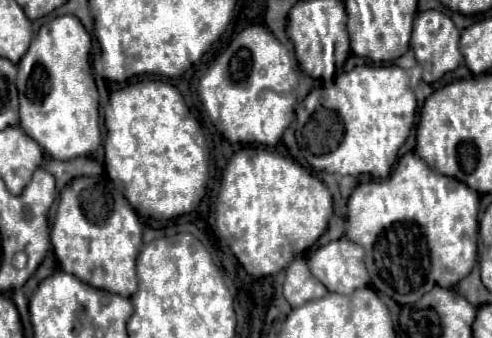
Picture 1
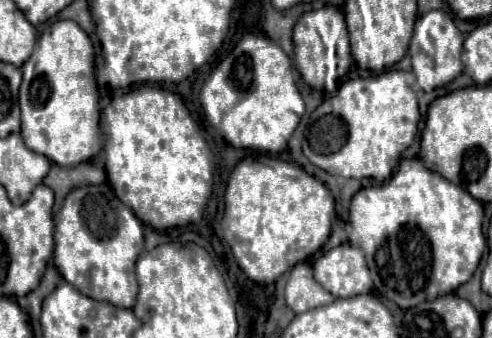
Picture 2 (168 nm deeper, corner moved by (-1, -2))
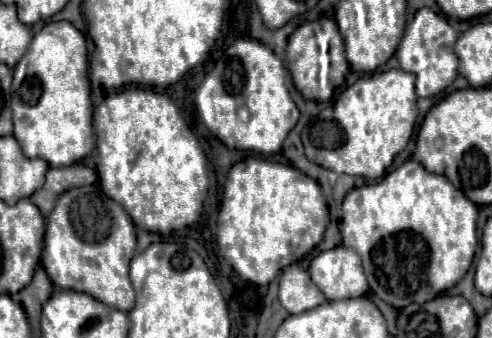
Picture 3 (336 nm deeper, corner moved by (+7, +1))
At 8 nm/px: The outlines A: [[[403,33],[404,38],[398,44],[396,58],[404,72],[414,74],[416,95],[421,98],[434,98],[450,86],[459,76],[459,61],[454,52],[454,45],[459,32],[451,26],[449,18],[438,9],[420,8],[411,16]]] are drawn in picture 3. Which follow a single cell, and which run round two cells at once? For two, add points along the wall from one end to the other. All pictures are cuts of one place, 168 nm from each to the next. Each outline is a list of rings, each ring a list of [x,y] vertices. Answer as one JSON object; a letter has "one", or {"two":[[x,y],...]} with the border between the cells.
{"A":"one"}

